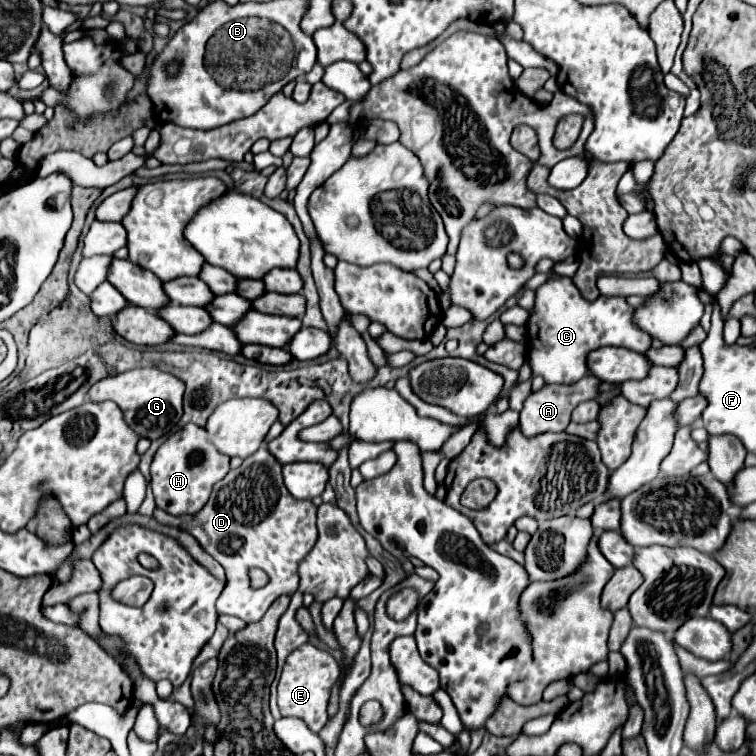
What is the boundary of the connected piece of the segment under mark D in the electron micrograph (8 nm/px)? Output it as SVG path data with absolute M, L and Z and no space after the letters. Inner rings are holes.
M266 446L248 456L240 468L230 470L222 482L214 484L208 504L190 518L176 518L164 510L156 510L154 518L160 524L184 528L200 546L222 564L226 570L226 586L218 598L218 616L236 616L244 622L258 622L270 604L282 596L292 596L298 590L298 564L316 542L316 506L310 500L296 500L282 482L282 464ZM250 568L260 568L268 574L268 584L252 588Z

